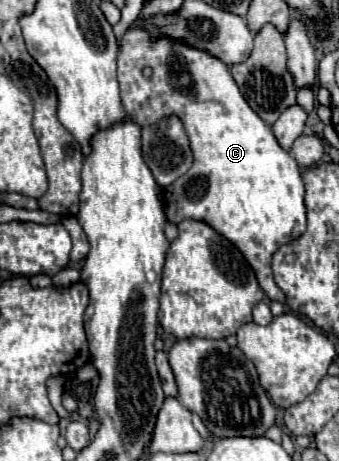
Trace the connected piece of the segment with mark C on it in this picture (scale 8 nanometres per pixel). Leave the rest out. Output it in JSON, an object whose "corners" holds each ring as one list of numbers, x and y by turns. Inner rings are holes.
{"corners":[[129,29,123,35,119,47,119,85,121,99,127,109,129,119,137,125,151,125,167,115,177,115,187,131,191,141,191,151,195,155,193,167,179,177,173,185,165,189,165,215,171,223,181,223,183,219,203,221,213,227,219,235,229,239,249,261,253,267,257,281,265,295,271,301,285,303,283,291,275,285,271,273,271,257,273,253,293,243,297,237,305,233,305,205,303,205,303,179,297,161,277,143,271,127,247,105,235,79,229,73,229,67,221,61,215,61,209,53,201,49,185,47,183,41,167,41,159,39,149,43,149,33,145,29],[143,67,151,67,153,75,143,77]]}

